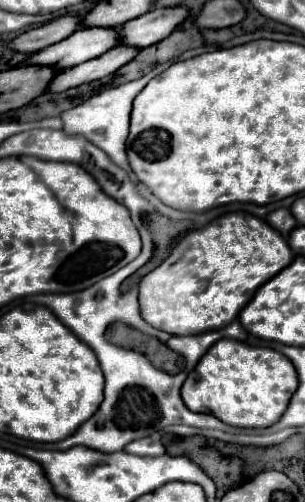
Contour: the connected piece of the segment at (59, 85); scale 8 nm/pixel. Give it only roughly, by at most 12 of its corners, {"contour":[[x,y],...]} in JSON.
{"contour":[[114,46],[98,58],[60,72],[50,90],[68,88],[116,72],[138,48]]}

